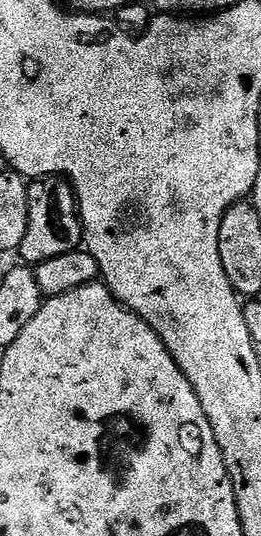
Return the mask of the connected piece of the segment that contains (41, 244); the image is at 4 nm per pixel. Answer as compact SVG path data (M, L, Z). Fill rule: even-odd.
M57 175L38 177L29 184L28 193L28 233L18 246L17 254L22 255L21 262L37 265L60 257L60 253L77 251L83 246L82 217L78 214L78 199L69 179Z

